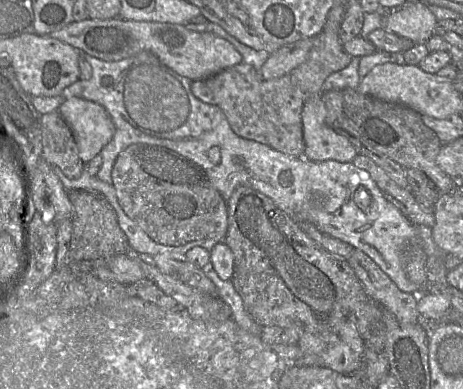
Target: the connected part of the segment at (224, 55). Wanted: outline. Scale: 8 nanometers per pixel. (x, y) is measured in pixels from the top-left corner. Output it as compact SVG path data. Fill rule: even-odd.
M120 17L111 19L91 19L73 21L50 35L74 48L104 61L119 61L138 55L141 52L151 52L165 66L191 81L213 76L220 71L242 62L242 55L226 39L210 32L198 32L188 29L185 25L125 20Z

